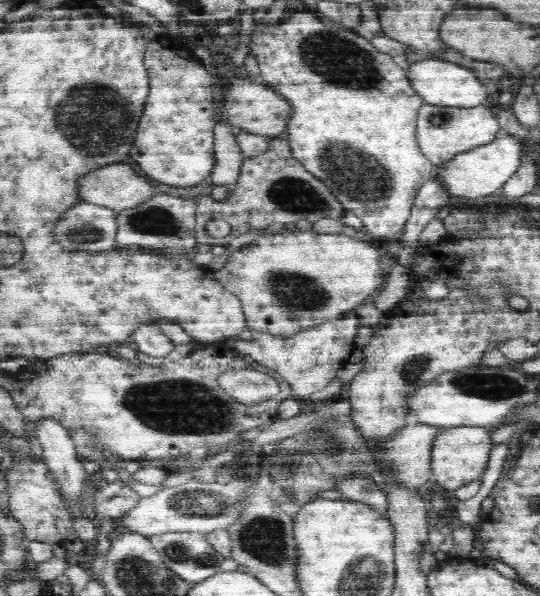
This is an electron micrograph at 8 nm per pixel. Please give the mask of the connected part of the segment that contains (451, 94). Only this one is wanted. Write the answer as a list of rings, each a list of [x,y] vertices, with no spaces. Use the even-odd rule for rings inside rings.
[[[426,58],[418,59],[409,64],[406,71],[409,84],[413,92],[420,96],[421,100],[433,105],[453,107],[474,107],[480,103],[488,104],[488,88],[478,80],[474,71],[468,70],[452,62],[442,59]]]

